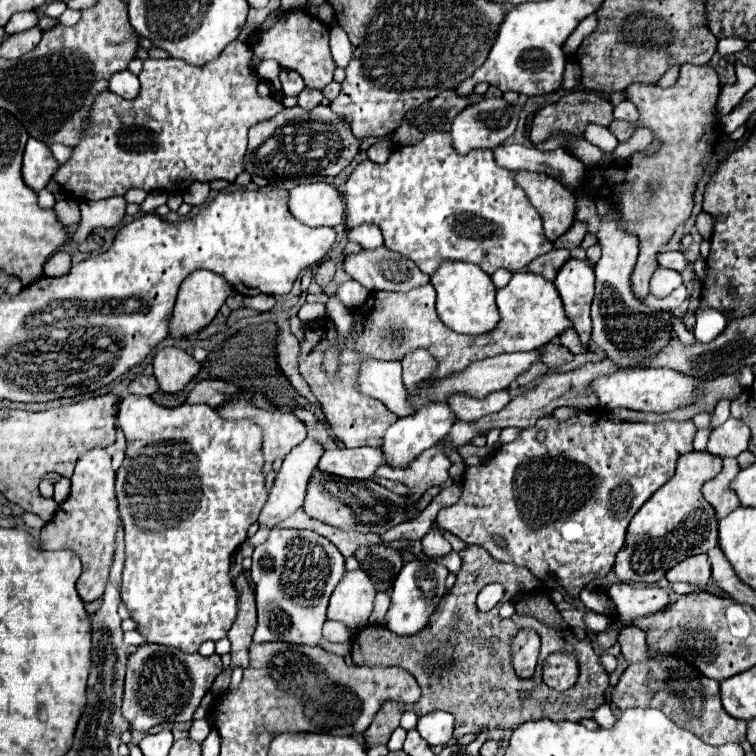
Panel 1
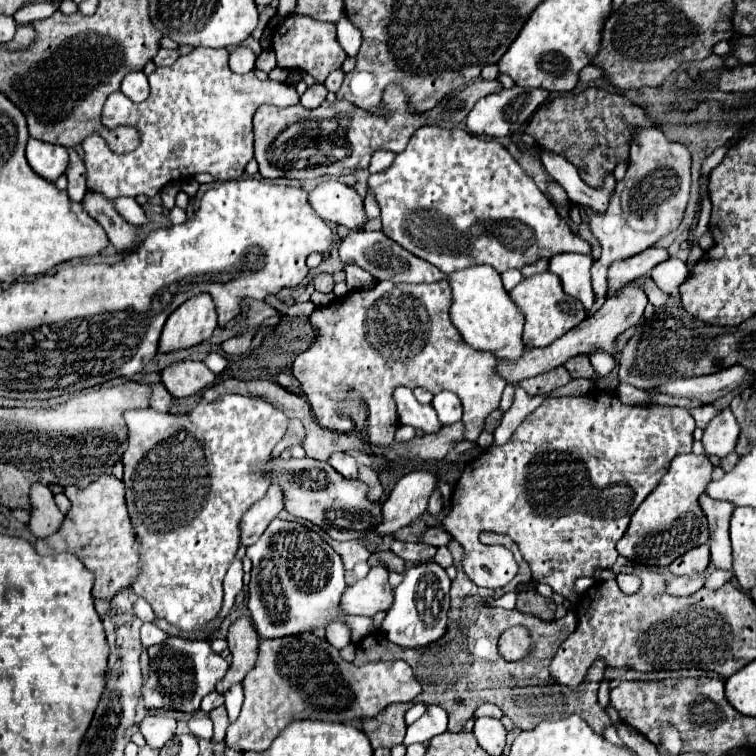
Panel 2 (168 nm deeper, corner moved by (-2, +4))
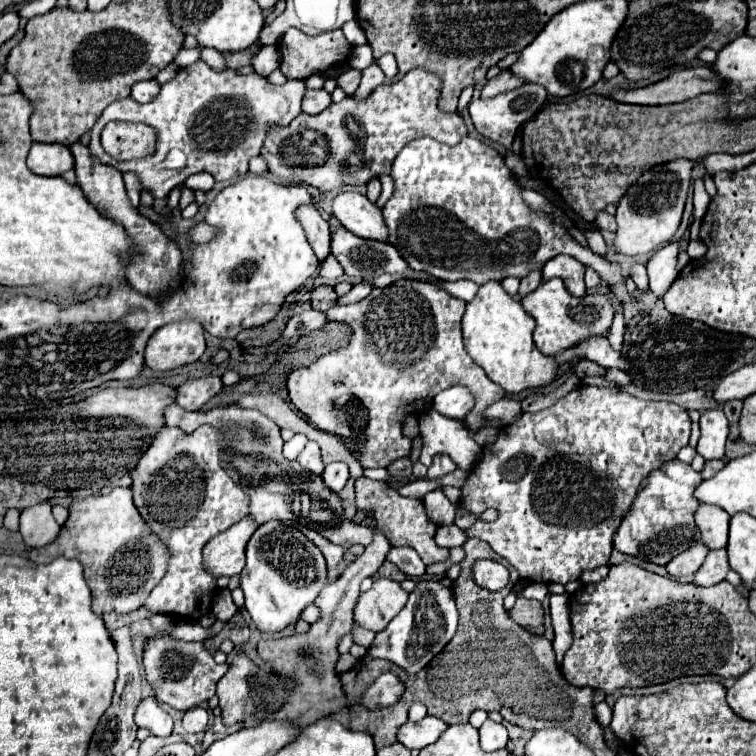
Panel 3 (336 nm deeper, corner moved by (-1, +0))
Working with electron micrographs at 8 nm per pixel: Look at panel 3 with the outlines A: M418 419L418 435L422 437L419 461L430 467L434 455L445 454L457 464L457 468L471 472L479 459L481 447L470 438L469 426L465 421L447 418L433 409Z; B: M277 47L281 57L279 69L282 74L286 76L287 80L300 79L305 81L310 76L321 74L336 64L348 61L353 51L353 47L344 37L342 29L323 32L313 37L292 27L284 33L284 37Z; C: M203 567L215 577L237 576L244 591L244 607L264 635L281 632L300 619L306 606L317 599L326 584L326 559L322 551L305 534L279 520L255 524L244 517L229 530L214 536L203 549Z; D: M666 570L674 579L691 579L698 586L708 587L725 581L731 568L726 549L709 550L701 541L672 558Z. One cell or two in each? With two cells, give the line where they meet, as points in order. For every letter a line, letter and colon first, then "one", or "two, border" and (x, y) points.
A: one
B: one
C: two, border (259, 524), (245, 543), (245, 562), (239, 574)
D: two, border (710, 550), (701, 565), (691, 579)

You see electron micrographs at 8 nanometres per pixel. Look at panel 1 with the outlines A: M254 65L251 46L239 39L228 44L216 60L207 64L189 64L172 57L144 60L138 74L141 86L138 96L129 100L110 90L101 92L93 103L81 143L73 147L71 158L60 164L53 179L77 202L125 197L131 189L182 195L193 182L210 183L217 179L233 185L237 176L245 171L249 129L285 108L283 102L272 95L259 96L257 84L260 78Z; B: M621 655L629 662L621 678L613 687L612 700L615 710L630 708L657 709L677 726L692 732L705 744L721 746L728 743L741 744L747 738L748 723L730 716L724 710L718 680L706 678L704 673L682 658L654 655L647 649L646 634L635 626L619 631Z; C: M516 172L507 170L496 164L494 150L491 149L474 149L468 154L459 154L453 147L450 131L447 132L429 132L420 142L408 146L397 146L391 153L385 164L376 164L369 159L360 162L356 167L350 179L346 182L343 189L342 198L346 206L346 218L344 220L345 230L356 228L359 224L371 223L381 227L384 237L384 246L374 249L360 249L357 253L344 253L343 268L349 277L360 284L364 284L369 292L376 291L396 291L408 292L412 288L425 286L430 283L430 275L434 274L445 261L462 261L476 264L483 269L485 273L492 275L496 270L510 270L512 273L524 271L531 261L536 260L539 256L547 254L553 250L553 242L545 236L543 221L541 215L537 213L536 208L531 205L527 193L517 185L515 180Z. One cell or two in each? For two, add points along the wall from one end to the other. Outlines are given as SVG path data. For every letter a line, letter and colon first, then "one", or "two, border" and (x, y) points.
A: one
B: one
C: two, border (384, 246), (412, 259), (424, 273), (429, 275)

